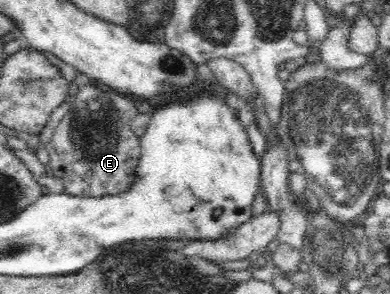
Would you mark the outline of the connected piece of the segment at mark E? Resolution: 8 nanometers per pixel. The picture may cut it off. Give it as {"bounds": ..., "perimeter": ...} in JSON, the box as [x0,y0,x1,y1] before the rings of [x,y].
{"bounds":[43,84,140,197],"perimeter":[[[100,84],[79,87],[77,94],[69,103],[67,114],[61,121],[48,142],[43,147],[49,153],[51,162],[48,171],[51,176],[60,178],[67,193],[78,197],[104,197],[123,194],[137,181],[137,168],[140,162],[140,138],[131,130],[130,123],[138,114],[132,97],[120,94],[113,89],[104,88]]]}

